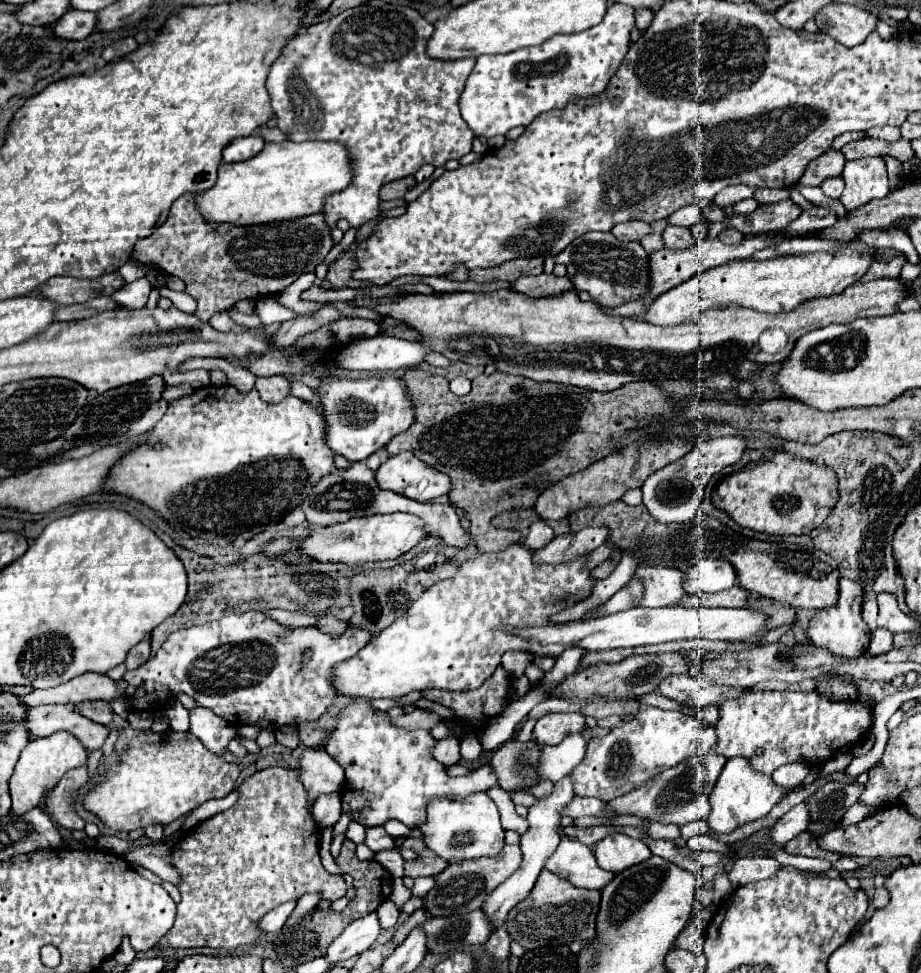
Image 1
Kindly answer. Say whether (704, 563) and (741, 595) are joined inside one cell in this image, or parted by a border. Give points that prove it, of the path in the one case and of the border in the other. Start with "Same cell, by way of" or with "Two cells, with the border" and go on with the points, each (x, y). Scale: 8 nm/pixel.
Two cells, with the border (699, 595), (706, 593), (722, 592), (723, 590), (730, 590), (733, 586), (738, 585)

